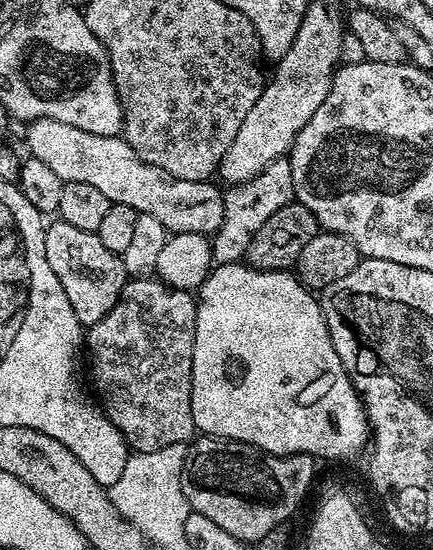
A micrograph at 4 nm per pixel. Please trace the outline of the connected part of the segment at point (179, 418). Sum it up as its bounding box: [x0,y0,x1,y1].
[83,275,198,453]

